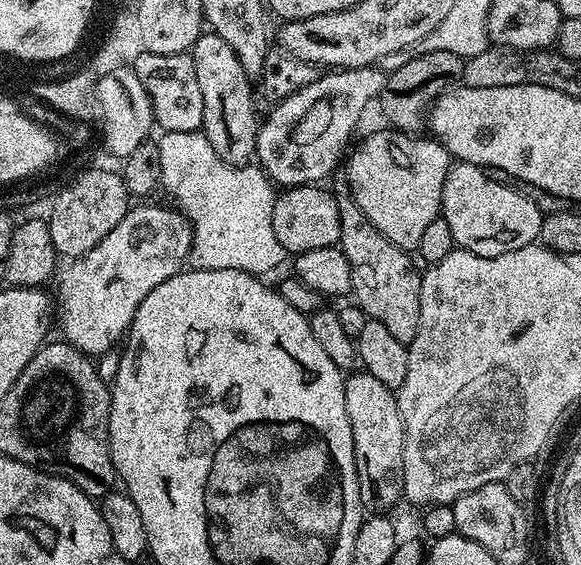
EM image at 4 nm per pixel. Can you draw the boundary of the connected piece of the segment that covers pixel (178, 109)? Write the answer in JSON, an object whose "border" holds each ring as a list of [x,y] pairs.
{"border":[[[143,51],[133,64],[133,69],[141,85],[145,85],[145,93],[149,93],[155,122],[163,131],[185,133],[202,128],[205,97],[201,97],[201,85],[197,85],[195,60],[190,54],[166,55]]]}

